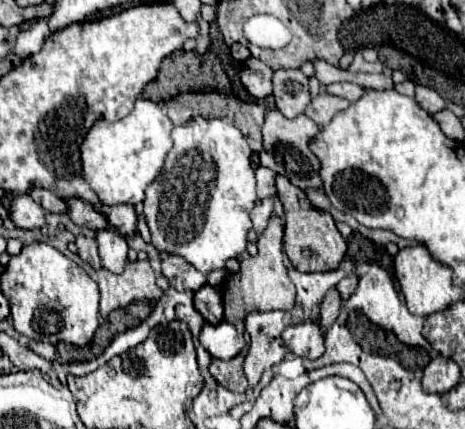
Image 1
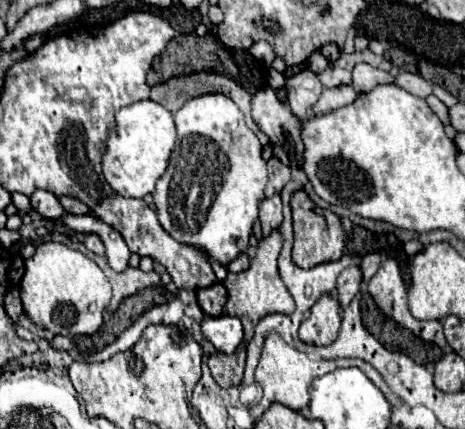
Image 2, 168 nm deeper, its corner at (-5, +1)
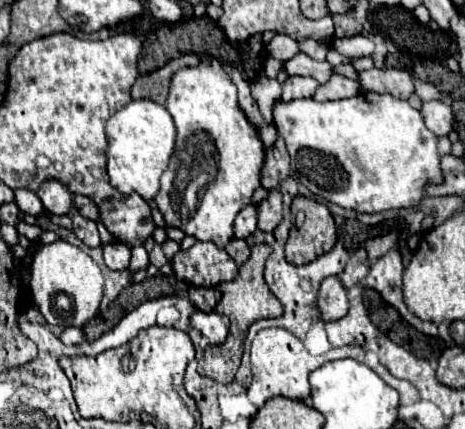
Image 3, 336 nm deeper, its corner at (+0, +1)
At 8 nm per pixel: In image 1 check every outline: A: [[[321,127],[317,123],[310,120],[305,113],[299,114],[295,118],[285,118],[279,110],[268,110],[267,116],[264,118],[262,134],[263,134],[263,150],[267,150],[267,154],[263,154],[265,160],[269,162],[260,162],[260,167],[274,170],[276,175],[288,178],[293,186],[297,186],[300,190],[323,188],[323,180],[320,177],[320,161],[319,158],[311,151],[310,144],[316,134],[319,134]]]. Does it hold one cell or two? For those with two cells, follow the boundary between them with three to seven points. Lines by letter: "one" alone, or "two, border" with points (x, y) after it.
A: one

